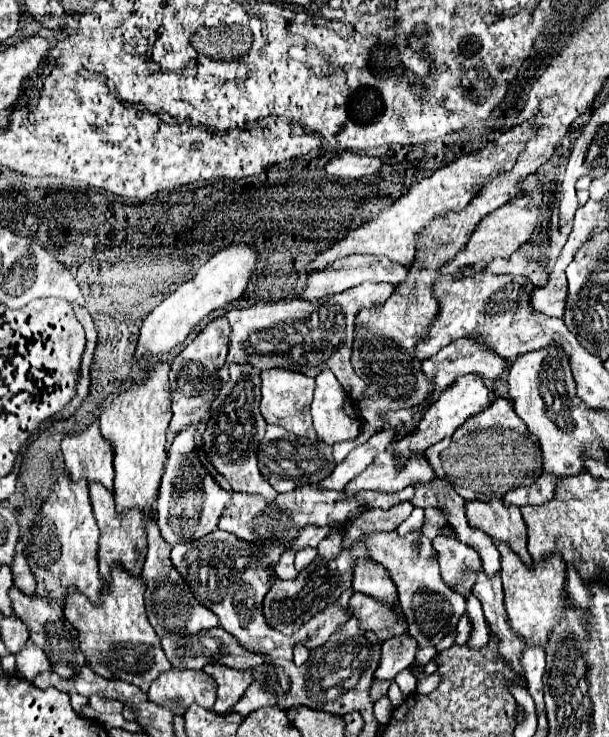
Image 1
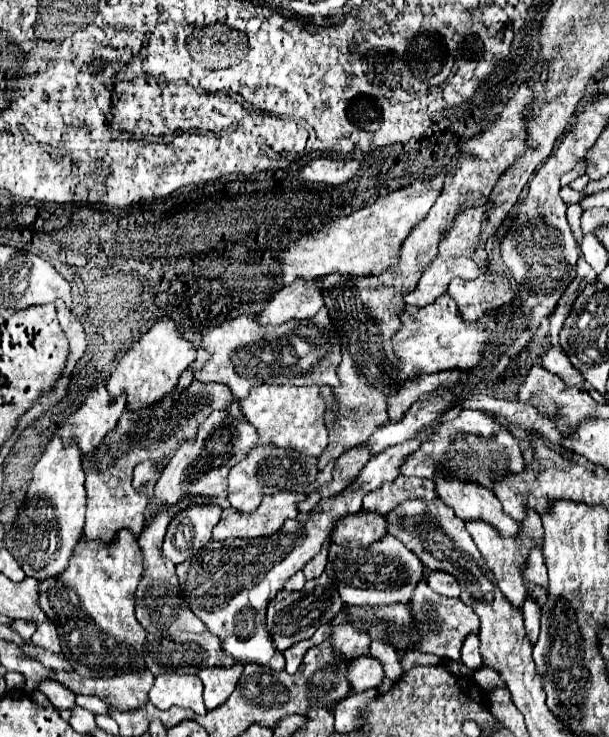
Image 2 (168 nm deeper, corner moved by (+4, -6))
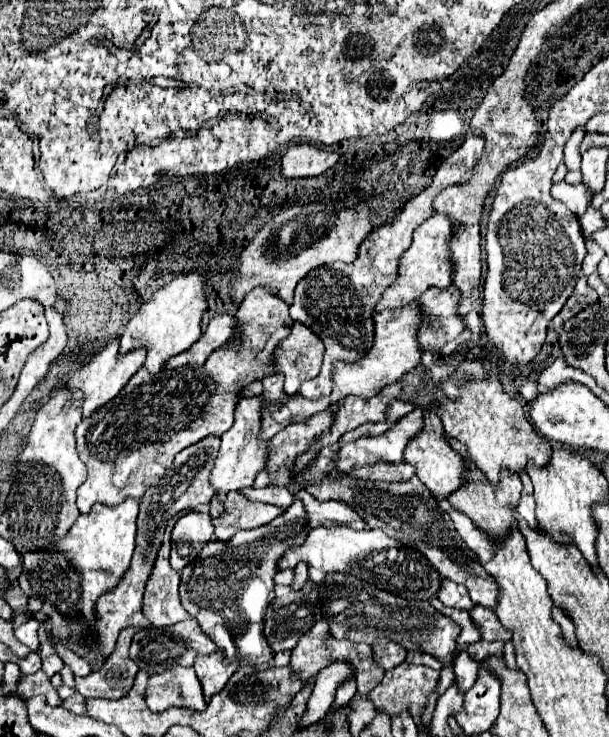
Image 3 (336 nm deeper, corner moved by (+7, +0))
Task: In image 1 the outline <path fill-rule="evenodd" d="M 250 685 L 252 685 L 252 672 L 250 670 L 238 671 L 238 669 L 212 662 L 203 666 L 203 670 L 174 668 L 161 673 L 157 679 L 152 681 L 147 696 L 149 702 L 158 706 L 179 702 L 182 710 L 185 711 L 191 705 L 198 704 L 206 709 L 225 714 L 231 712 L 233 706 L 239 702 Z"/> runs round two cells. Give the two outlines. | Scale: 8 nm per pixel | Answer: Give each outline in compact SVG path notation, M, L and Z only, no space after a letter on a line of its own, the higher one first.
M212 662L203 666L203 671L215 680L217 691L213 711L217 713L231 712L233 706L246 693L248 686L252 685L250 670L238 671L238 669Z
M174 668L152 681L147 696L149 702L158 706L179 702L183 711L193 704L213 710L216 691L215 680L203 670Z

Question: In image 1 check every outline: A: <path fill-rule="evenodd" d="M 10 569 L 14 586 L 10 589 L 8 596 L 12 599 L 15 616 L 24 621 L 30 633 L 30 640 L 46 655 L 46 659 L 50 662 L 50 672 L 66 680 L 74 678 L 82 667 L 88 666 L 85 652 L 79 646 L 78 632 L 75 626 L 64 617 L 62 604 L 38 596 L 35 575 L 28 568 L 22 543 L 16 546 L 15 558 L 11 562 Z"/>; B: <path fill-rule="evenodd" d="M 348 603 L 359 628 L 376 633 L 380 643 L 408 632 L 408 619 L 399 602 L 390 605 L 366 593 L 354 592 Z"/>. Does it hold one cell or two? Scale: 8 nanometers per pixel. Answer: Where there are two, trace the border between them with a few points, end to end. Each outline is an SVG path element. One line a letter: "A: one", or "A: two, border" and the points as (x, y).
A: two, border (13, 586), (16, 586), (29, 596), (37, 596)
B: one

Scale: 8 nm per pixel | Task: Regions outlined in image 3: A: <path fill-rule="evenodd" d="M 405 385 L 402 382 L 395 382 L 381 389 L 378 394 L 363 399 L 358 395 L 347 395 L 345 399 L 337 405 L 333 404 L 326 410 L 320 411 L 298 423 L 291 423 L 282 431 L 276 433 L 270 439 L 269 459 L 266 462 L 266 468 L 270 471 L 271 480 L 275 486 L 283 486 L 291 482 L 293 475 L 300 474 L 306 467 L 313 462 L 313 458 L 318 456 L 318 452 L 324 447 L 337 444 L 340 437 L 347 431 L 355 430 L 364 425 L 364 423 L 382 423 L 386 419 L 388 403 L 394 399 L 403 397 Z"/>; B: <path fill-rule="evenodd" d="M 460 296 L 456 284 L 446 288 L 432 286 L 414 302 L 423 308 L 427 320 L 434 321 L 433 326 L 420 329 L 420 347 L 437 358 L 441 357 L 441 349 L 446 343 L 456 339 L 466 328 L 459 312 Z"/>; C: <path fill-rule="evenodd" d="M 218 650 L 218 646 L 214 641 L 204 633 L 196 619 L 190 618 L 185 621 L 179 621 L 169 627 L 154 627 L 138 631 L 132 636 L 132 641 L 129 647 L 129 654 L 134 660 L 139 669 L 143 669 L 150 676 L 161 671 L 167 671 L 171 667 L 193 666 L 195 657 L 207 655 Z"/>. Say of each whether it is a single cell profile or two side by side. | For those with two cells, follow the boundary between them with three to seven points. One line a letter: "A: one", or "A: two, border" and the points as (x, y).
A: two, border (336, 405), (333, 408), (334, 419), (331, 428), (294, 462), (291, 468), (292, 475)
B: one
C: one

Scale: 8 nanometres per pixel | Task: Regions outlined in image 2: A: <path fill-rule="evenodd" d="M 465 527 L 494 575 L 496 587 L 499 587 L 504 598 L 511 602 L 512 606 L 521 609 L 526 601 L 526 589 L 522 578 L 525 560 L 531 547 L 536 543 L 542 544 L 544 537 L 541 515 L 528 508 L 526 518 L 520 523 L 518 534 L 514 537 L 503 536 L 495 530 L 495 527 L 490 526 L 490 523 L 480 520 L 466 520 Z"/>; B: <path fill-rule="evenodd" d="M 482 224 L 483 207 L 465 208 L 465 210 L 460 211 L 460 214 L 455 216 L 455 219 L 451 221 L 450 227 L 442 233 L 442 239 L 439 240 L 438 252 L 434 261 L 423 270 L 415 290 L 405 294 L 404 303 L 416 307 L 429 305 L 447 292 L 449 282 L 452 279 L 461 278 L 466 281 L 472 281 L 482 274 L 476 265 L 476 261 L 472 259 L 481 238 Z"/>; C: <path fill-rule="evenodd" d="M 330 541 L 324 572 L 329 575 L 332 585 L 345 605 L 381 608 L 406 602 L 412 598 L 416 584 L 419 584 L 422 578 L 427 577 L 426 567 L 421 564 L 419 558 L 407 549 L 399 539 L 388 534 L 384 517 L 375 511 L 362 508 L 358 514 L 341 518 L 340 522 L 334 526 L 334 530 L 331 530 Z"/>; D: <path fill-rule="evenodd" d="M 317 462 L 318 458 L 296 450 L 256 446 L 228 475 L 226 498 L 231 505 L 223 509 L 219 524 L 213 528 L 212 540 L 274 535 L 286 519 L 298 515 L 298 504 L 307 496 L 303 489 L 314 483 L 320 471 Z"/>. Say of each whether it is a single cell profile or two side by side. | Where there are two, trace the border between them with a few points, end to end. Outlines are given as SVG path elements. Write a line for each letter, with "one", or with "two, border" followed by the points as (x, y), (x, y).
A: one
B: one
C: two, border (387, 534), (385, 533), (377, 541), (362, 547), (347, 547), (337, 542), (331, 542)
D: two, border (302, 491), (266, 492), (260, 498), (260, 502), (248, 512), (230, 507)

